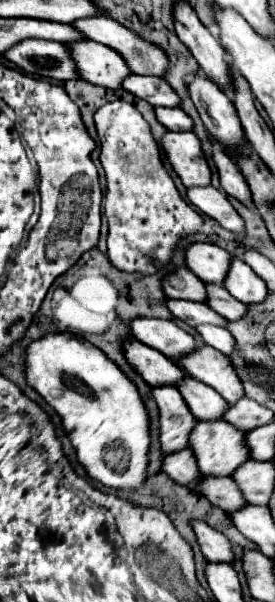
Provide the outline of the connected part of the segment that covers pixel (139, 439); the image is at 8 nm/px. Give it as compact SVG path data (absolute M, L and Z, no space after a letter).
M46 333L24 353L26 383L60 415L88 475L110 487L138 487L148 463L148 413L134 383L94 345L72 333Z

